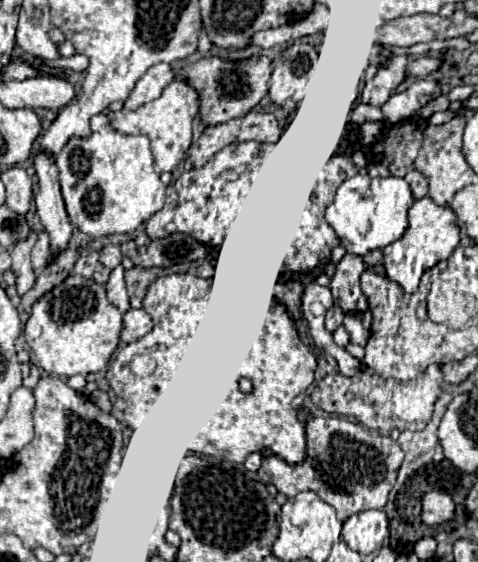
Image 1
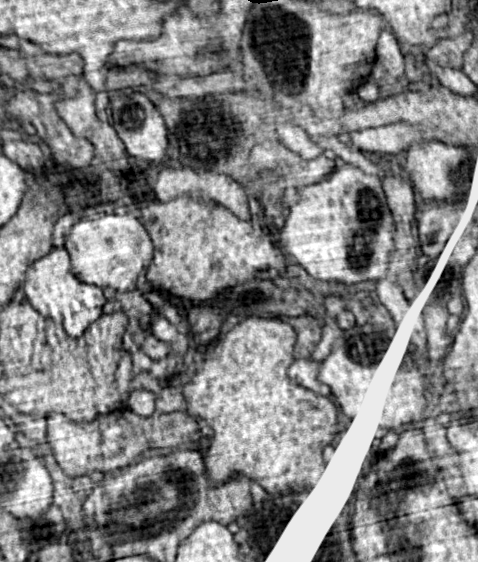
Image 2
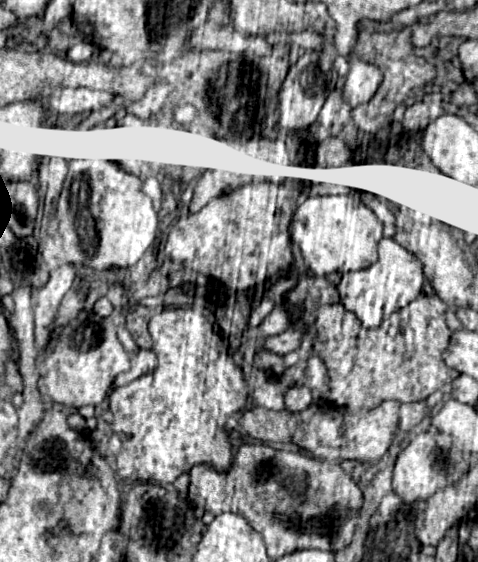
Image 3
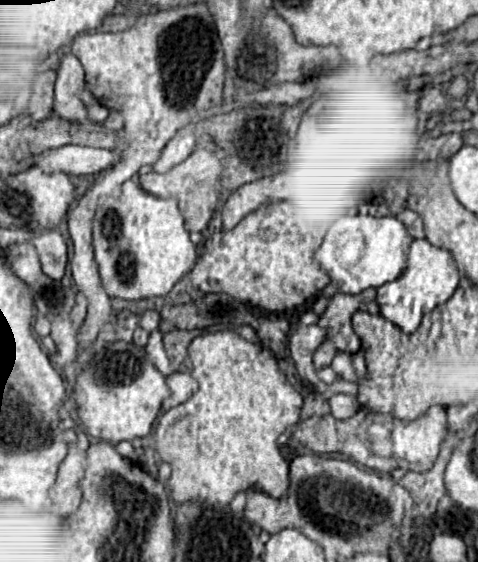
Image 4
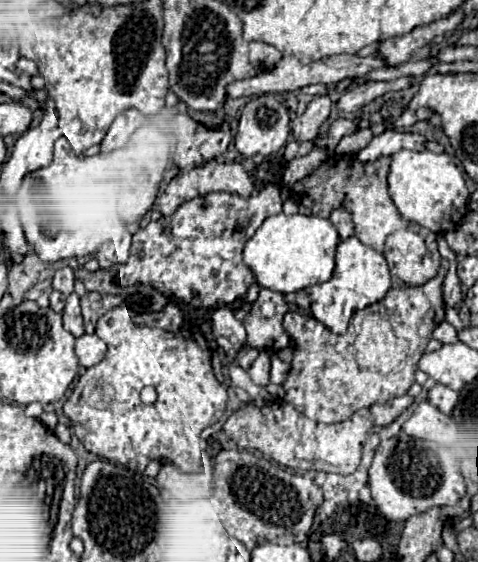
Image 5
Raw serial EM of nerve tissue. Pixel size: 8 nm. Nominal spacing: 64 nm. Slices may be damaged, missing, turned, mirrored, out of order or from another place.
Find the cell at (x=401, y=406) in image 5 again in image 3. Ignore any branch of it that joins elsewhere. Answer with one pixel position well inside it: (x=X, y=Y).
(x=410, y=415)

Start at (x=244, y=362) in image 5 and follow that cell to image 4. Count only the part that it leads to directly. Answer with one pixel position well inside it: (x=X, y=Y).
(x=324, y=352)

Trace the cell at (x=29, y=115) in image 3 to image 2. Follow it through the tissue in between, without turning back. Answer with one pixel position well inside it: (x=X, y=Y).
(x=442, y=173)

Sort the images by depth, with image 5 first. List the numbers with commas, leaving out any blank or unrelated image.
5, 1, 4, 2, 3

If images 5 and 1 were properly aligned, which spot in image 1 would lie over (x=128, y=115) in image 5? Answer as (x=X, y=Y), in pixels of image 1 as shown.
(x=158, y=66)

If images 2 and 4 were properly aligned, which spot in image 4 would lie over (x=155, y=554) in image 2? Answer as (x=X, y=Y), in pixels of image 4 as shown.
(x=346, y=556)

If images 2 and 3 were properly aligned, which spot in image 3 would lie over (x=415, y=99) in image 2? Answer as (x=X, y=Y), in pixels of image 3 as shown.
(x=31, y=60)

